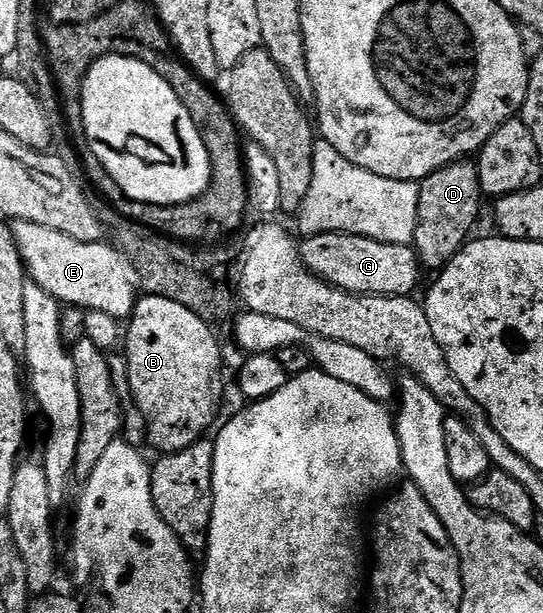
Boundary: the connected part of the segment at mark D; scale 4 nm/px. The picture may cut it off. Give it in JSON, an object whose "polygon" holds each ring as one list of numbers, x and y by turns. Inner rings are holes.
{"polygon":[[468,160,450,163,420,180,417,226,411,243,424,270,442,270,463,247,479,217,482,199,478,168]]}

